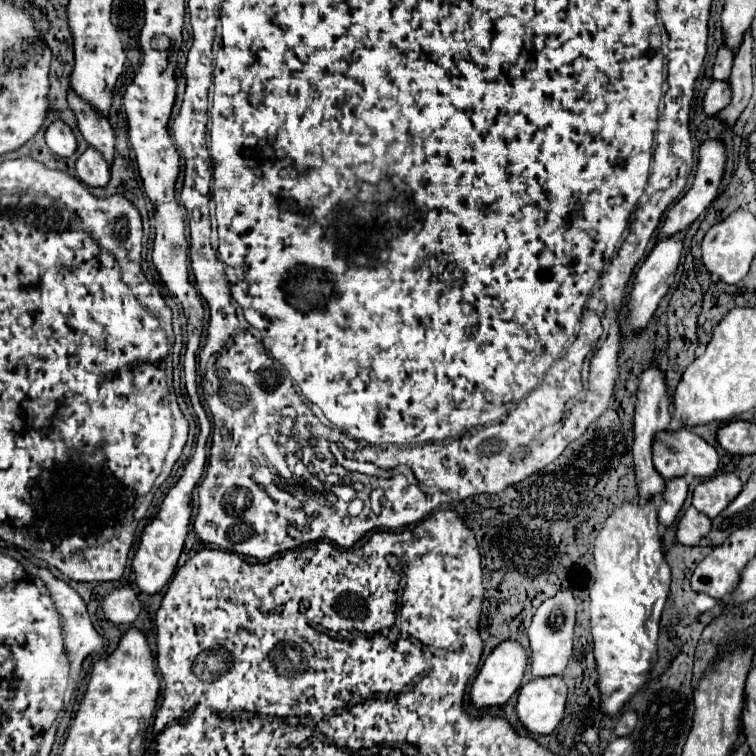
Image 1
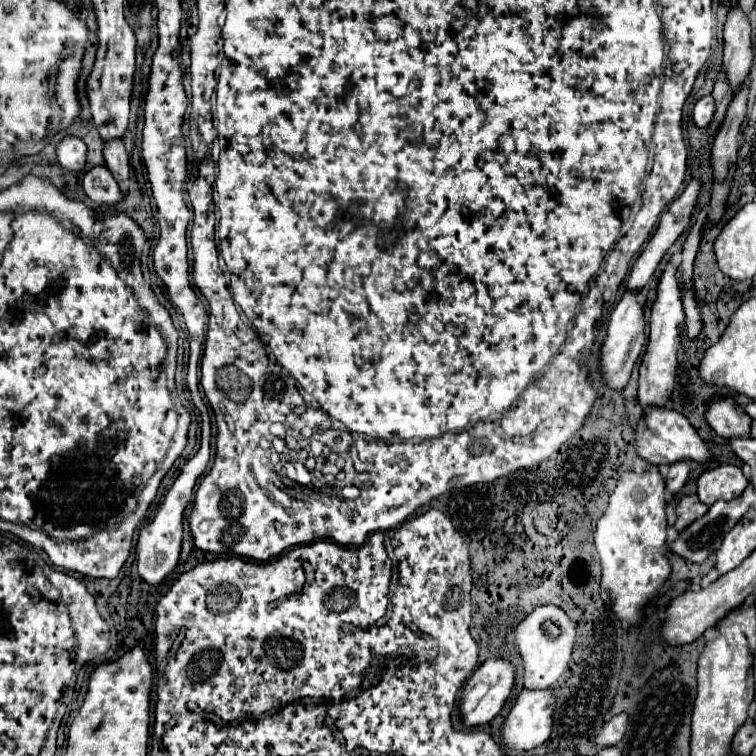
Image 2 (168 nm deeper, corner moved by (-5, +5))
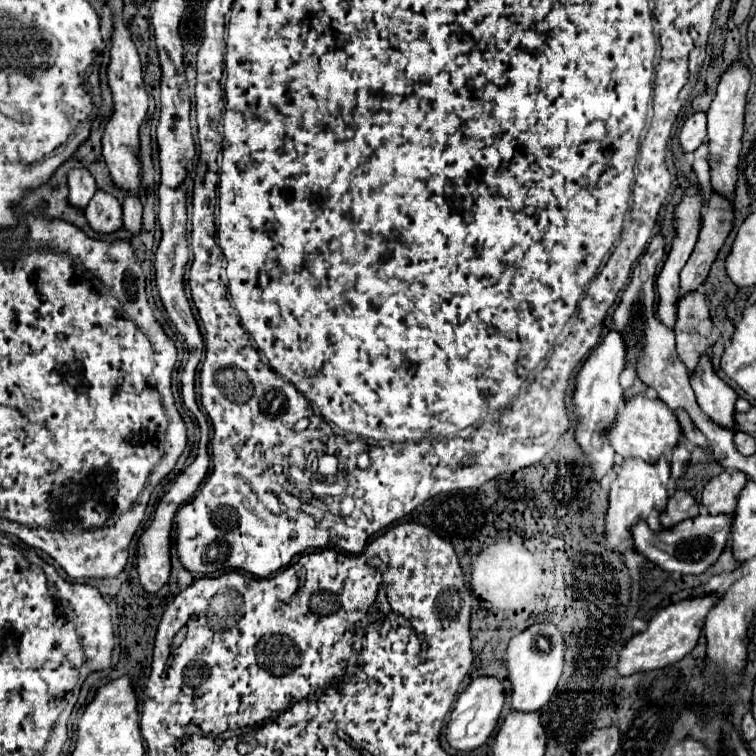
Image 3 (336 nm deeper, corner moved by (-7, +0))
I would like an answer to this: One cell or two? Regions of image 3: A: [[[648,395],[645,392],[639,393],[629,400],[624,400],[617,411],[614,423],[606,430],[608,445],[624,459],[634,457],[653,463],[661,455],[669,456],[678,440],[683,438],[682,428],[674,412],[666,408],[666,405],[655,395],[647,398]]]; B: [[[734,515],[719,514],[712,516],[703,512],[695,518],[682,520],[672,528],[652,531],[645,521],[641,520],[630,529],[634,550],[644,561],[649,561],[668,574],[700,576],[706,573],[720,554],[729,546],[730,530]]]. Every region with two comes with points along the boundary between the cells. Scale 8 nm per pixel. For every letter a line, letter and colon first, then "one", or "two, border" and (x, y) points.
A: one
B: one

